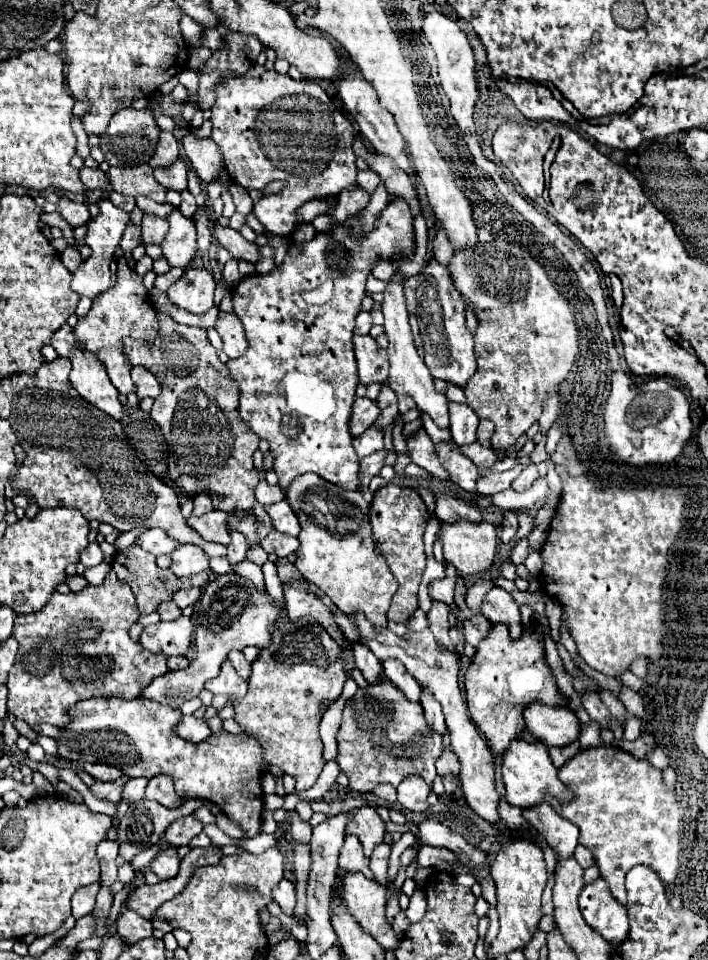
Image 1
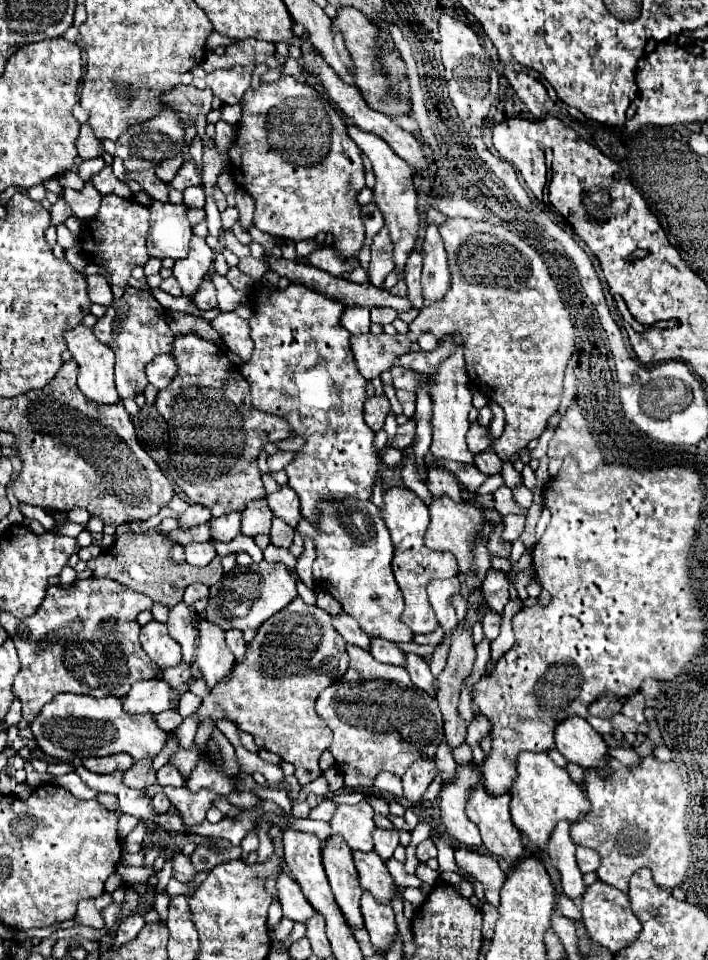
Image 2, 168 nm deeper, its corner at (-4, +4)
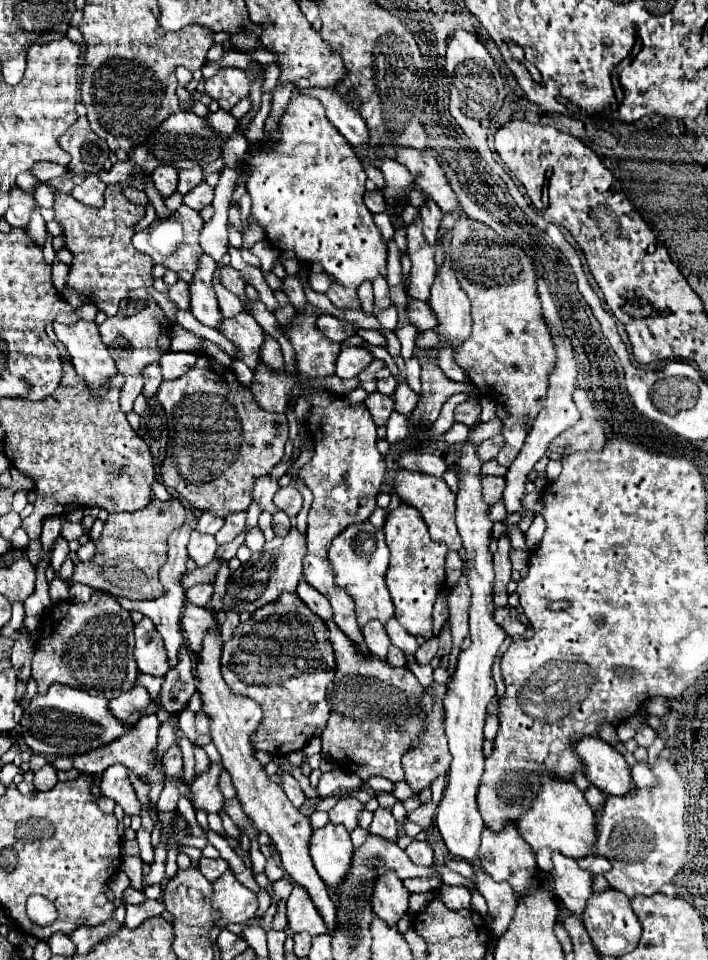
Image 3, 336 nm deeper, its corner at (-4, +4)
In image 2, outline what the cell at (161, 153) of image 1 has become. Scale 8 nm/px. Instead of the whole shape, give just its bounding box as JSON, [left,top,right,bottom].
[156,156,184,182]

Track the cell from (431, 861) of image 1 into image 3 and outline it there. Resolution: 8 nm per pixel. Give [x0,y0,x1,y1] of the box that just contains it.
[404,840,432,866]

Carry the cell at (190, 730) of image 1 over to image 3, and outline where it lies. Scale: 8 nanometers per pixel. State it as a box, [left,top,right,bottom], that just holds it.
[72,716,158,776]

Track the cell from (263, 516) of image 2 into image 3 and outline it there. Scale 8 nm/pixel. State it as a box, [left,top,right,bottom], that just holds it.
[254,474,280,512]

